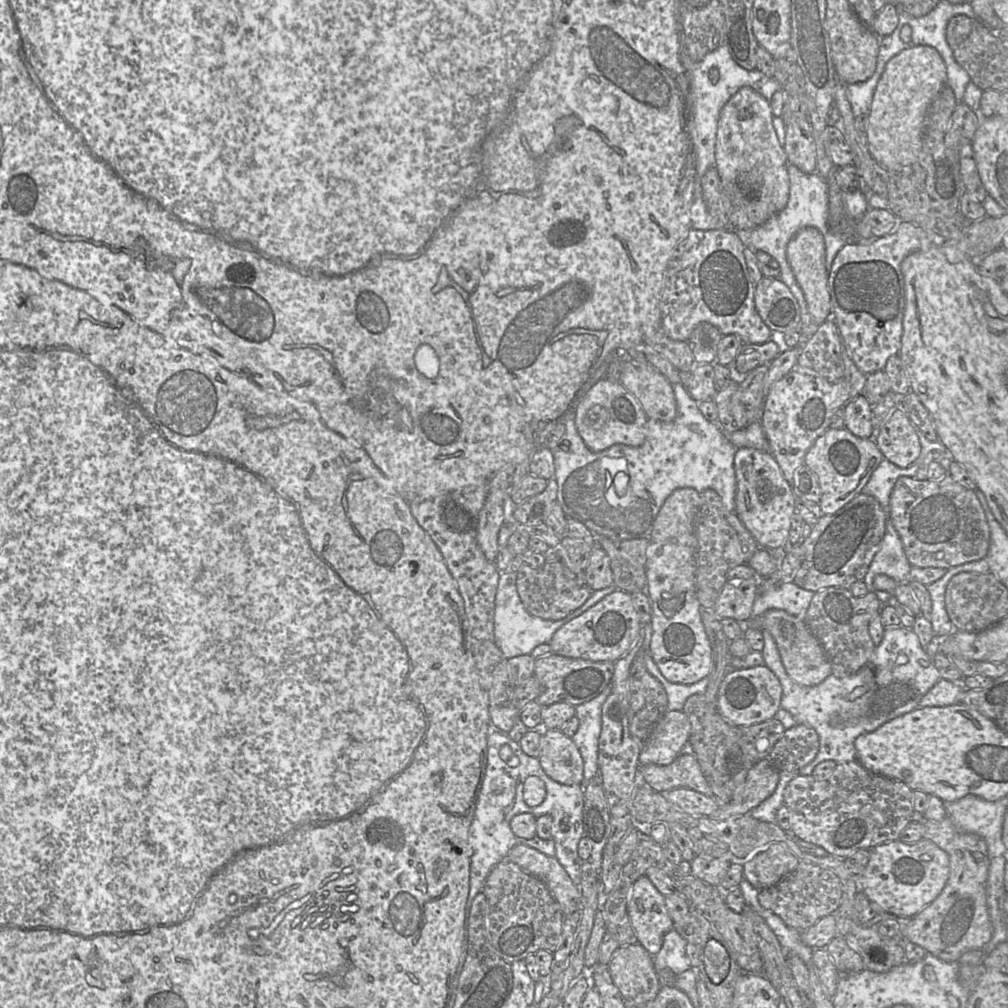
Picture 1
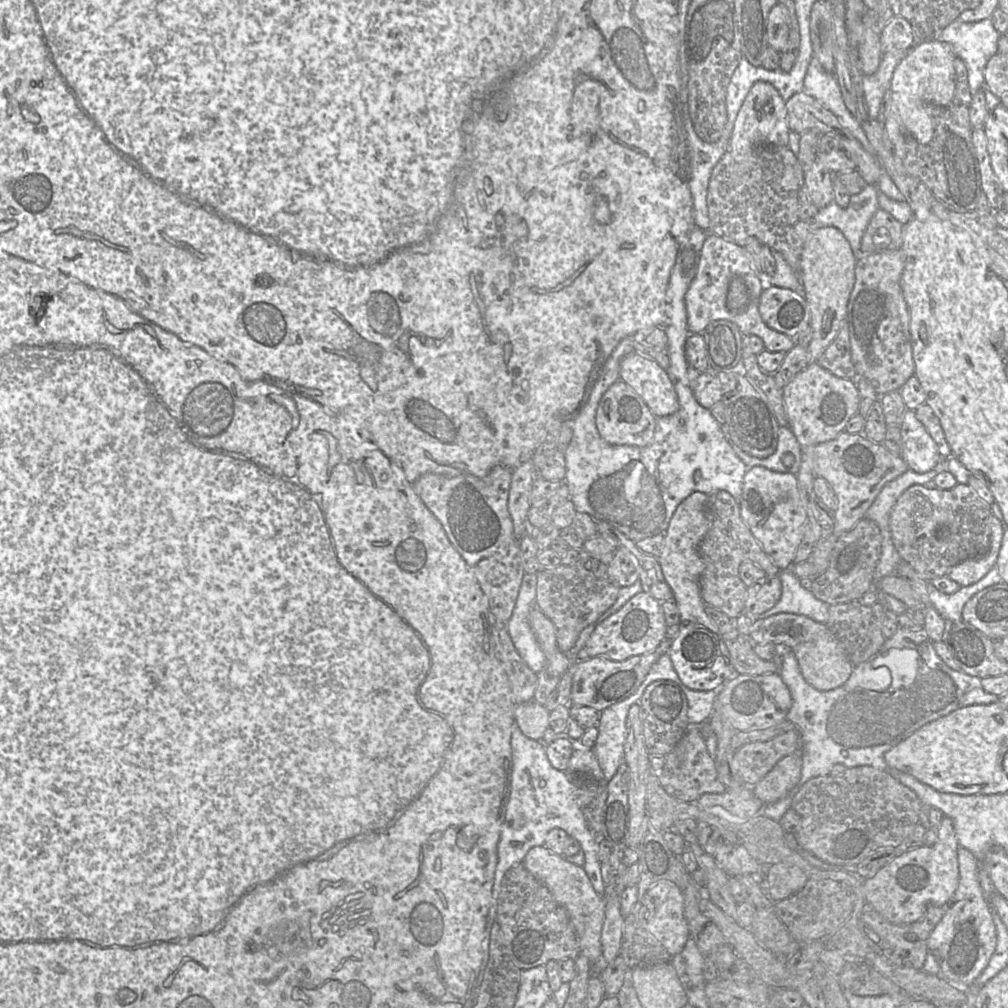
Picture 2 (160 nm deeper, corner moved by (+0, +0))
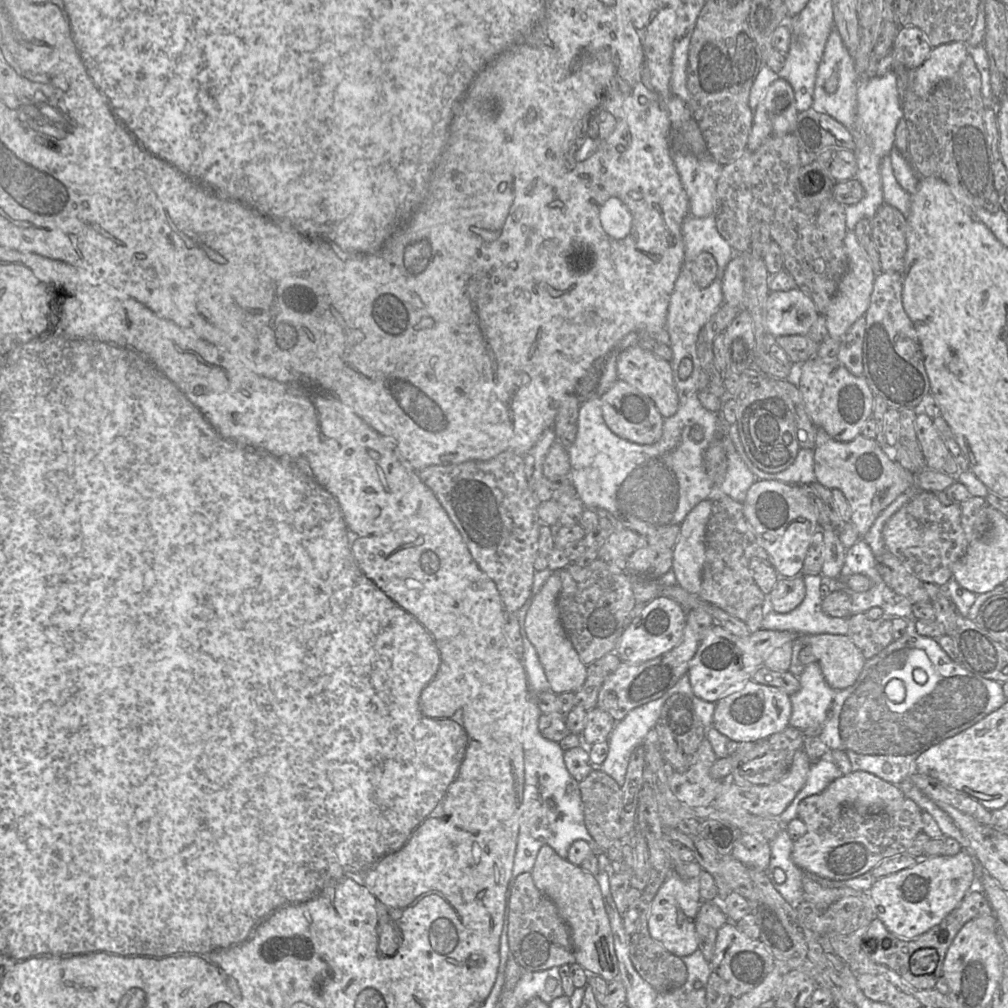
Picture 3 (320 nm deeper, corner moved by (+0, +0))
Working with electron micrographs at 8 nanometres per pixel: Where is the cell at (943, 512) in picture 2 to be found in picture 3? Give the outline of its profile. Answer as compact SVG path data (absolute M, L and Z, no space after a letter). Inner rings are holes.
M919 492L903 505L886 522L882 537L886 551L902 561L910 571L923 583L938 586L945 585L952 577L952 567L967 551L969 545L979 541L989 530L989 508L993 508L986 499L971 496L962 502L952 502L943 505L934 492Z

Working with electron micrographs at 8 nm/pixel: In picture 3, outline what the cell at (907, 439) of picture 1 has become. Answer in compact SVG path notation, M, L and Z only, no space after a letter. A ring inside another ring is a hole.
M918 413L915 419L915 429L926 467L942 472L945 461L951 454L934 426L932 418L926 413Z

